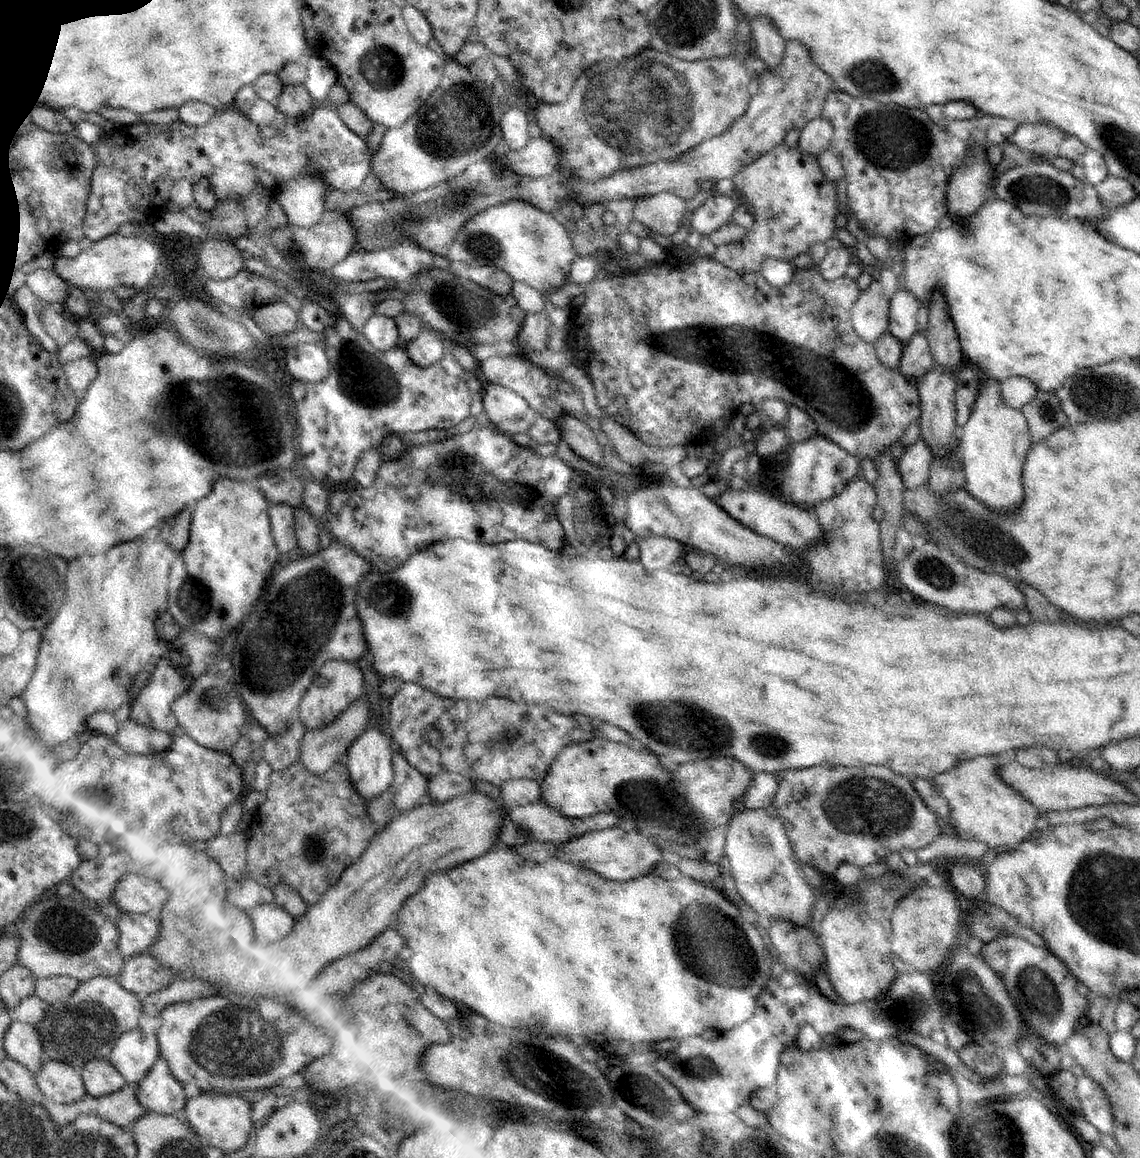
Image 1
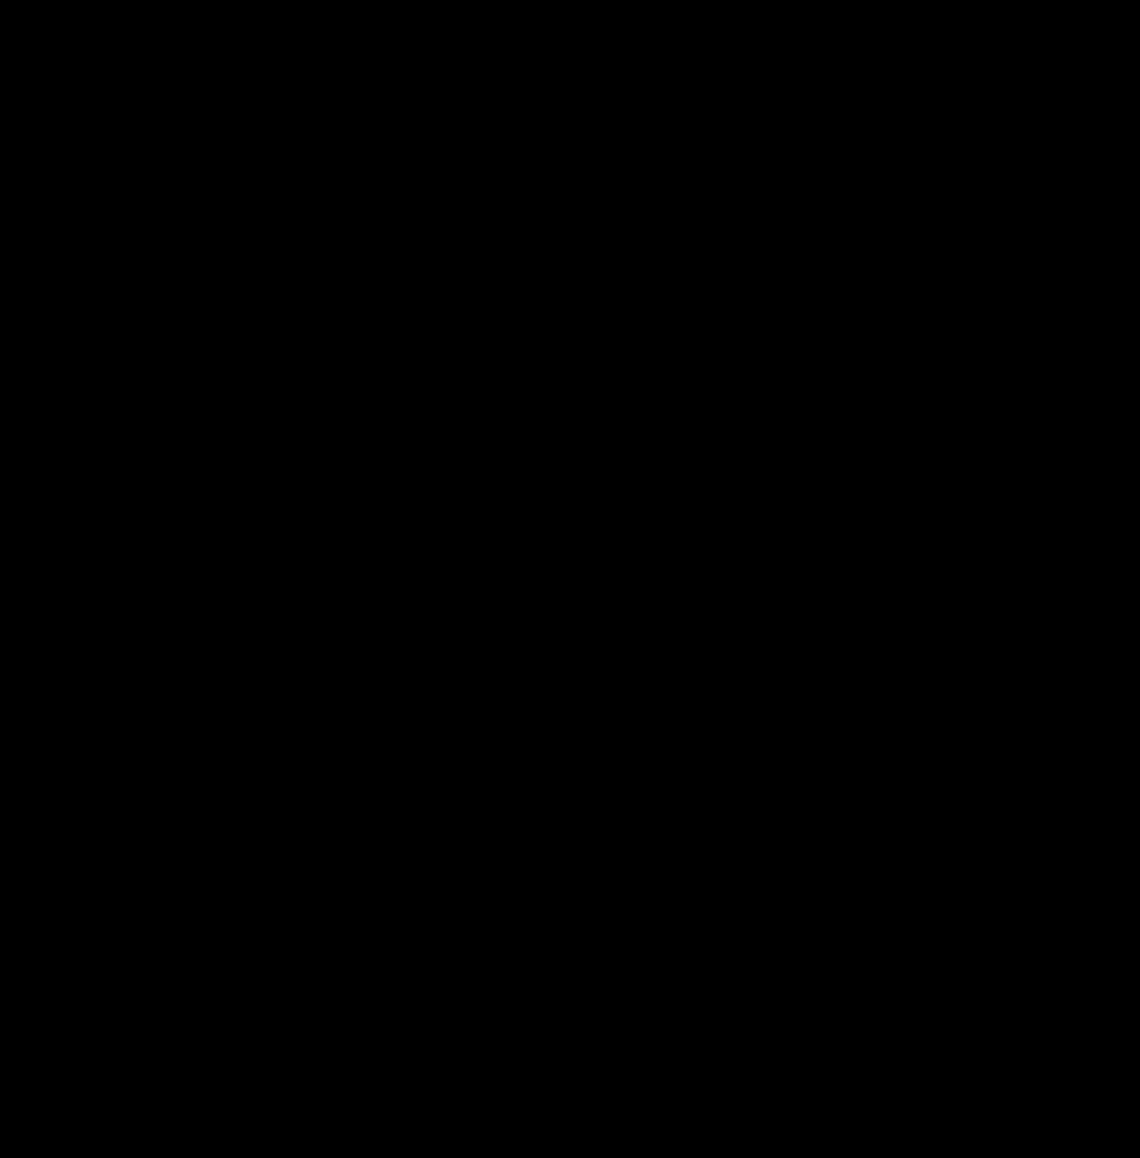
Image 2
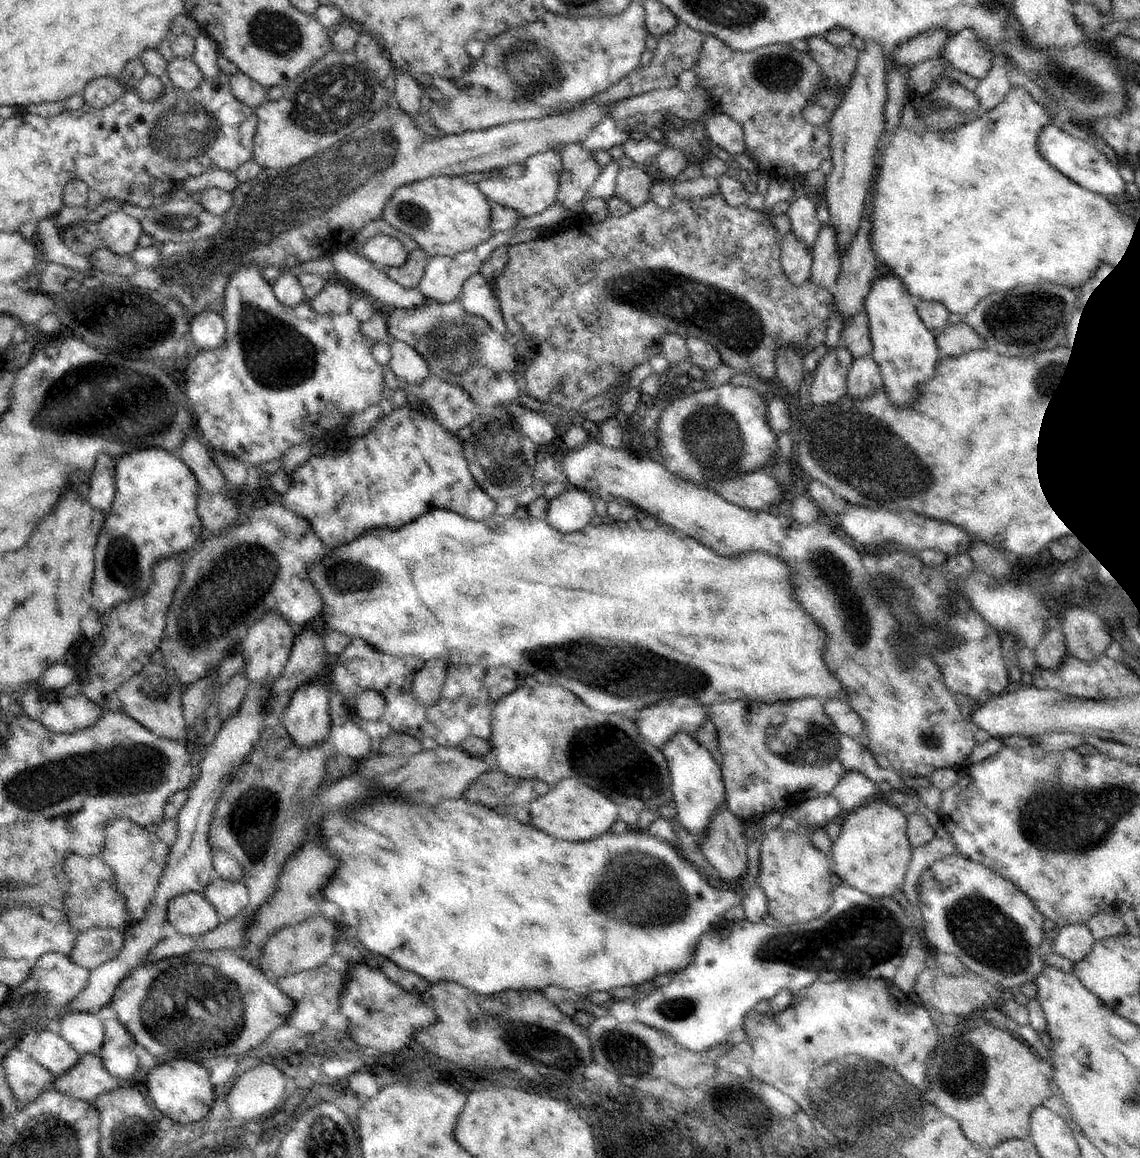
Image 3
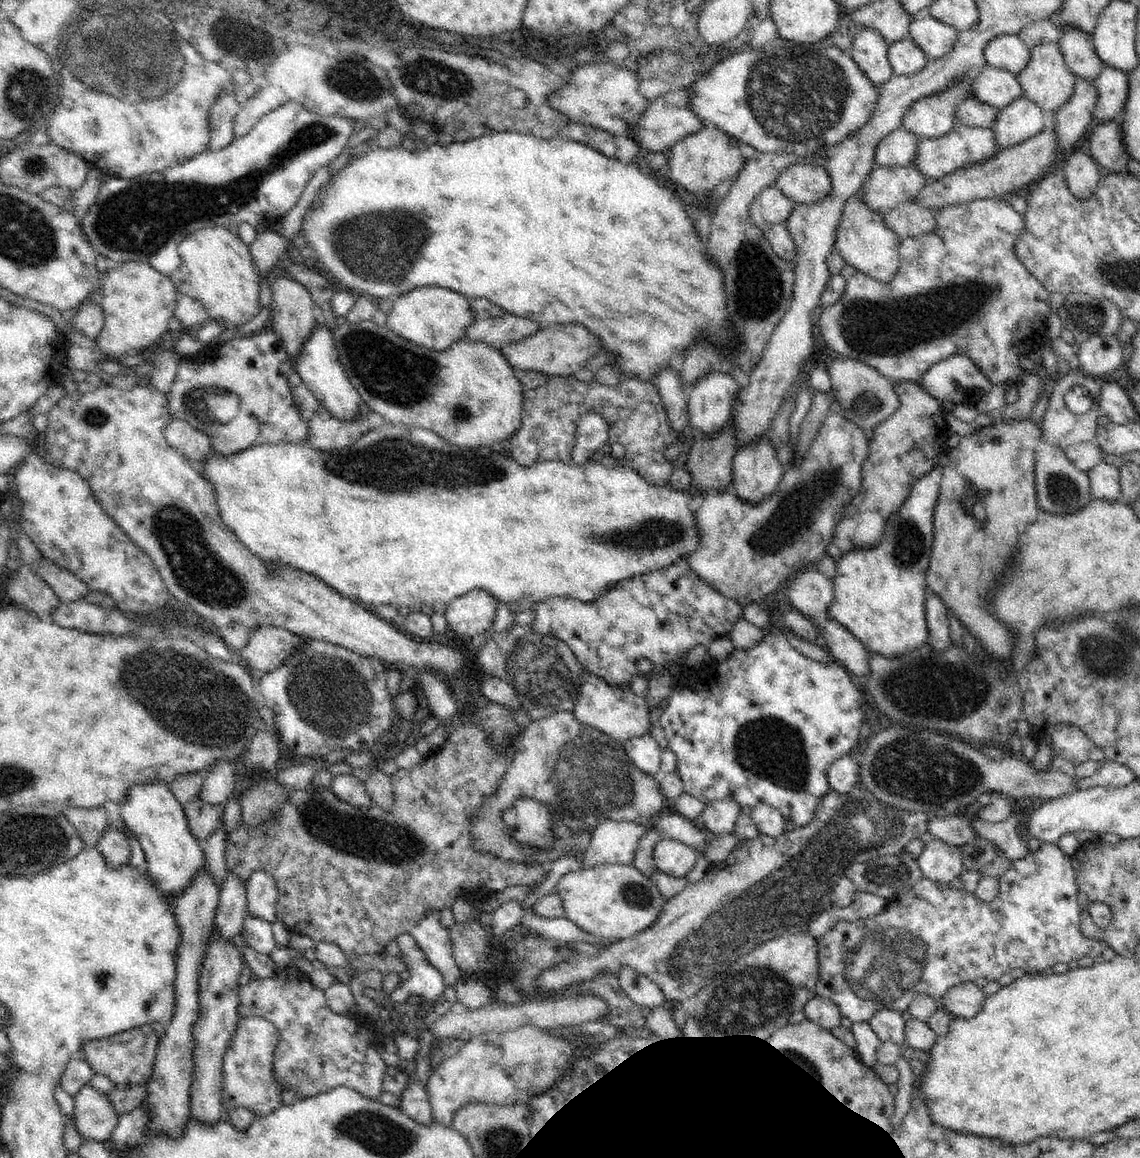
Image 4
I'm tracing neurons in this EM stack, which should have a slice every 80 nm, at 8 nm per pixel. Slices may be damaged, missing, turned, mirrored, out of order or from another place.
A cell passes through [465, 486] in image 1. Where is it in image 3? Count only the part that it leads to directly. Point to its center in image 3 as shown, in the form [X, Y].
[408, 465]

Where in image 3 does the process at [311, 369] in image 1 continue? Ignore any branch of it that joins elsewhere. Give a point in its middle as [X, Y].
[208, 328]

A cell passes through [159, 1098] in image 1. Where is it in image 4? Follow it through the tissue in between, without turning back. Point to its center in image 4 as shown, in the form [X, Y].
[869, 51]

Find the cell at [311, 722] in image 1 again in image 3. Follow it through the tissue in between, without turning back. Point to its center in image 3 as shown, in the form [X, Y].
[269, 643]

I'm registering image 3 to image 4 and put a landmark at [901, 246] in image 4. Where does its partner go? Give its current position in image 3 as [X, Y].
[107, 846]

